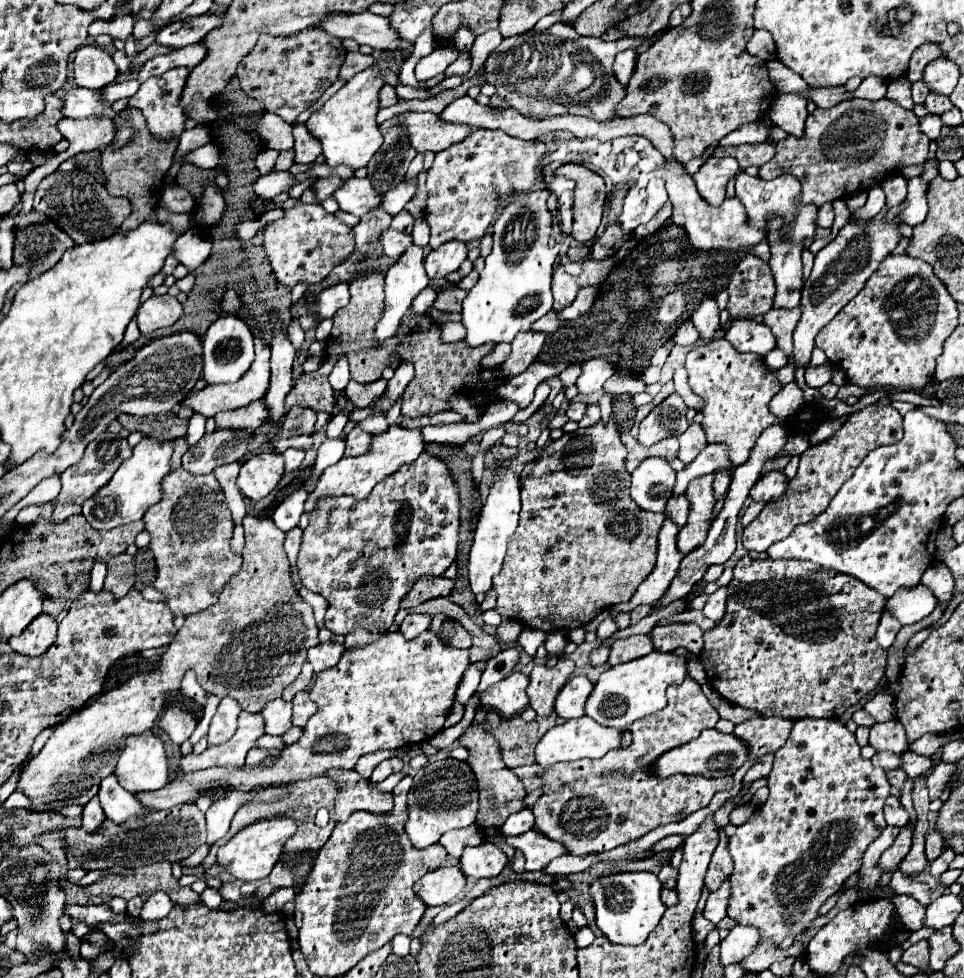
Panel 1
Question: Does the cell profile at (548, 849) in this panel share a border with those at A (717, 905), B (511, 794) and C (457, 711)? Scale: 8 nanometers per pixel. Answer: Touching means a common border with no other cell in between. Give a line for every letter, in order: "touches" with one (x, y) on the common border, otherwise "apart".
A: apart
B: touches (492, 826)
C: apart

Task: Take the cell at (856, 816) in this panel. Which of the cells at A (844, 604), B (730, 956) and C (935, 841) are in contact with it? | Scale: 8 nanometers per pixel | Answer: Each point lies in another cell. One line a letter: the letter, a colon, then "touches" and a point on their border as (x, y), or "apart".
A: touches (816, 717)
B: touches (753, 927)
C: apart

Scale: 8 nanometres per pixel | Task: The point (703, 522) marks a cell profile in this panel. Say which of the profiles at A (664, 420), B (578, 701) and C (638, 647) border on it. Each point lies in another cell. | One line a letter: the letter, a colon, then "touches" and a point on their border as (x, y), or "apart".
A: apart
B: apart
C: apart

